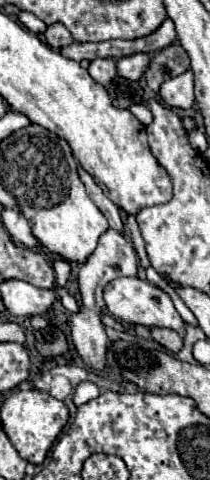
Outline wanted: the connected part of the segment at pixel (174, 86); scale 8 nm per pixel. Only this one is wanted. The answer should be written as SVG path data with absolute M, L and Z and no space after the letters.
M190 71L170 77L160 85L160 99L172 109L188 109L194 103L194 77Z

